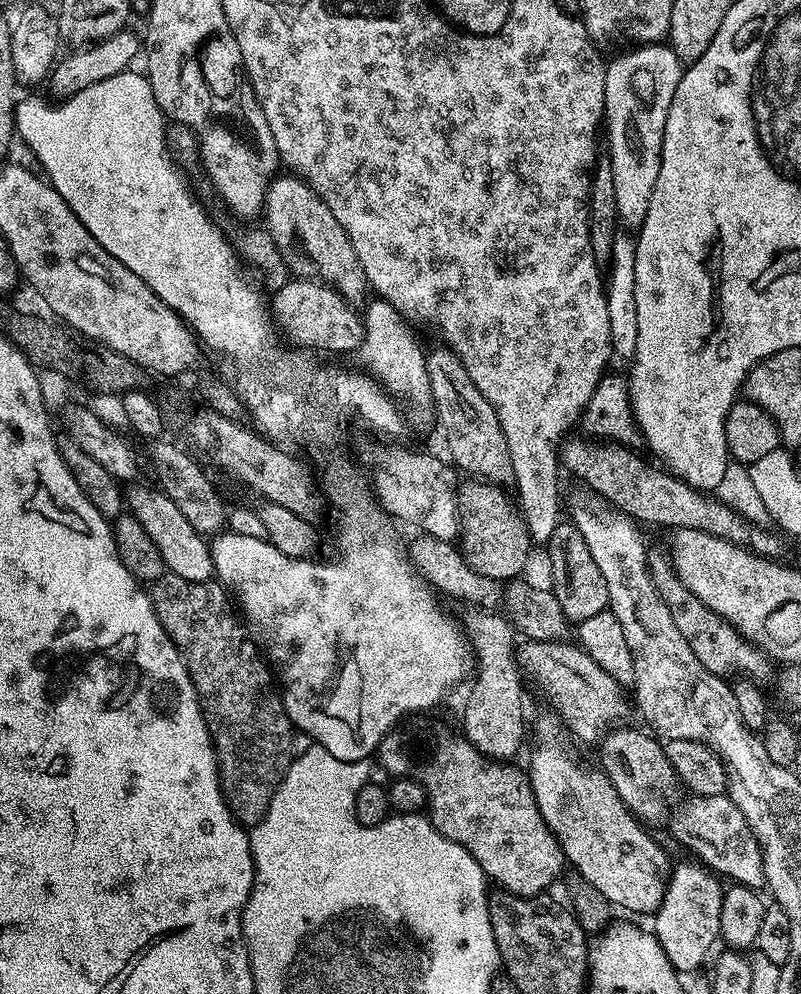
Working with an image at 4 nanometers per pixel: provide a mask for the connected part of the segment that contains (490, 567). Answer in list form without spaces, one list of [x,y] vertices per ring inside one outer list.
[[[468,478],[456,489],[456,513],[460,519],[458,548],[464,561],[478,574],[501,582],[512,582],[528,564],[528,551],[534,548],[524,517],[503,487],[487,480]]]

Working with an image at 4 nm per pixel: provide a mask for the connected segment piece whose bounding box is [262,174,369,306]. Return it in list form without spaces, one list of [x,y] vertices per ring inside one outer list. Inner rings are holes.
[[[280,174],[273,179],[264,199],[262,220],[269,234],[282,250],[288,250],[291,244],[301,244],[305,254],[316,263],[320,271],[319,279],[323,283],[335,288],[347,304],[363,305],[366,300],[364,292],[369,291],[368,279],[364,277],[358,254],[354,254],[354,246],[350,246],[346,232],[338,226],[338,220],[304,180],[295,174],[287,175]]]

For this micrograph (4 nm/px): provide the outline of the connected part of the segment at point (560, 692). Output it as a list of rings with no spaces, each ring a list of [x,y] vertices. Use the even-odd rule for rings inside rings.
[[[529,640],[521,643],[518,648],[519,666],[523,675],[536,683],[537,690],[560,715],[561,722],[582,743],[599,745],[617,727],[615,724],[627,714],[630,700],[628,696],[628,700],[624,697],[625,689],[617,681],[596,662],[585,659],[585,656],[584,649],[575,643],[572,645],[572,642],[551,644]]]

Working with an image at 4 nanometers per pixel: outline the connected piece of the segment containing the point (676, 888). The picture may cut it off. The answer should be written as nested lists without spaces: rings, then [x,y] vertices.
[[[682,862],[671,869],[652,926],[653,935],[662,946],[667,960],[680,974],[701,966],[712,946],[719,941],[721,932],[723,883],[703,865],[690,862]]]

